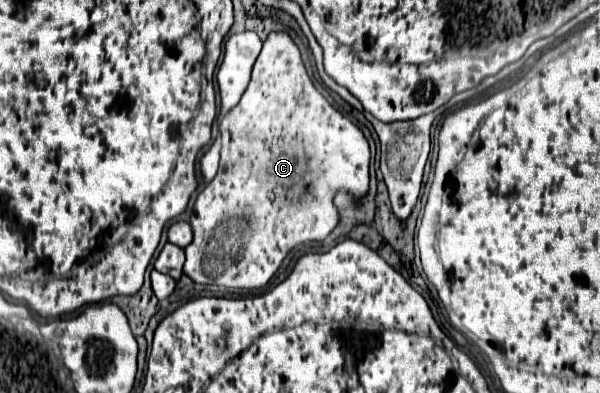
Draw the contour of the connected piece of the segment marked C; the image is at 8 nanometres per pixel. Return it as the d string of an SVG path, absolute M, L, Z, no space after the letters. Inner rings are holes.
M286 32L268 34L246 92L220 122L220 136L220 168L216 178L196 198L190 218L194 240L184 250L184 274L198 284L218 284L226 288L264 286L280 268L288 250L310 240L324 240L334 230L338 224L338 212L332 204L336 190L344 188L354 196L364 196L368 192L370 150L366 138L349 117L338 112L314 88L300 50ZM232 220L238 222L238 232L232 232Z

